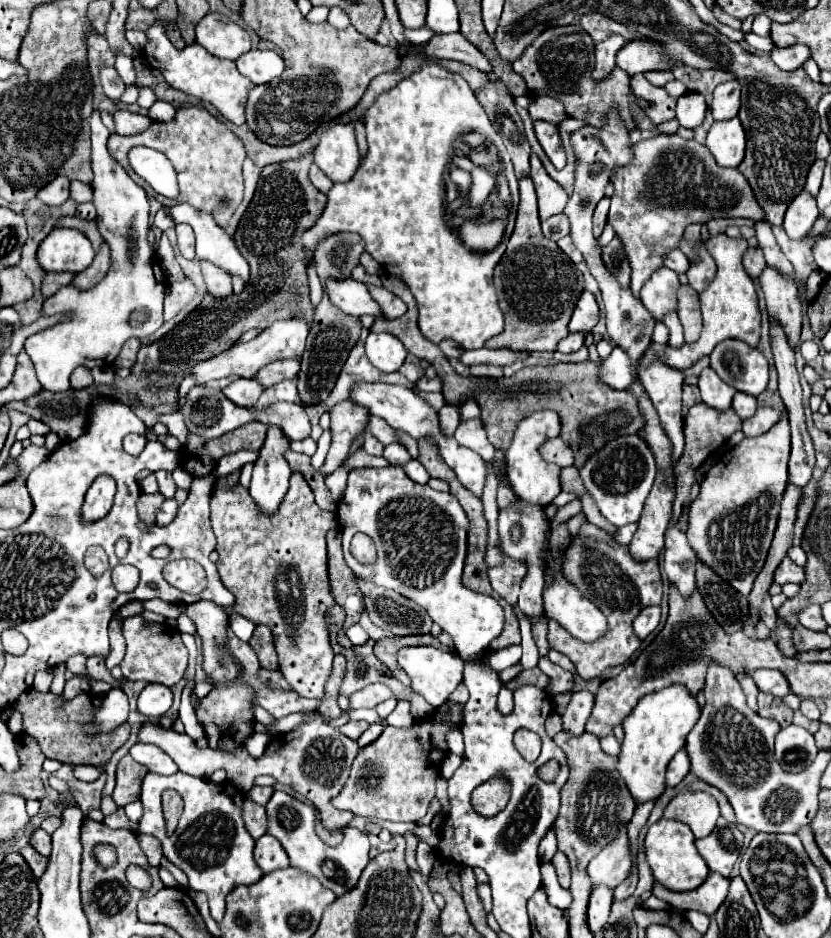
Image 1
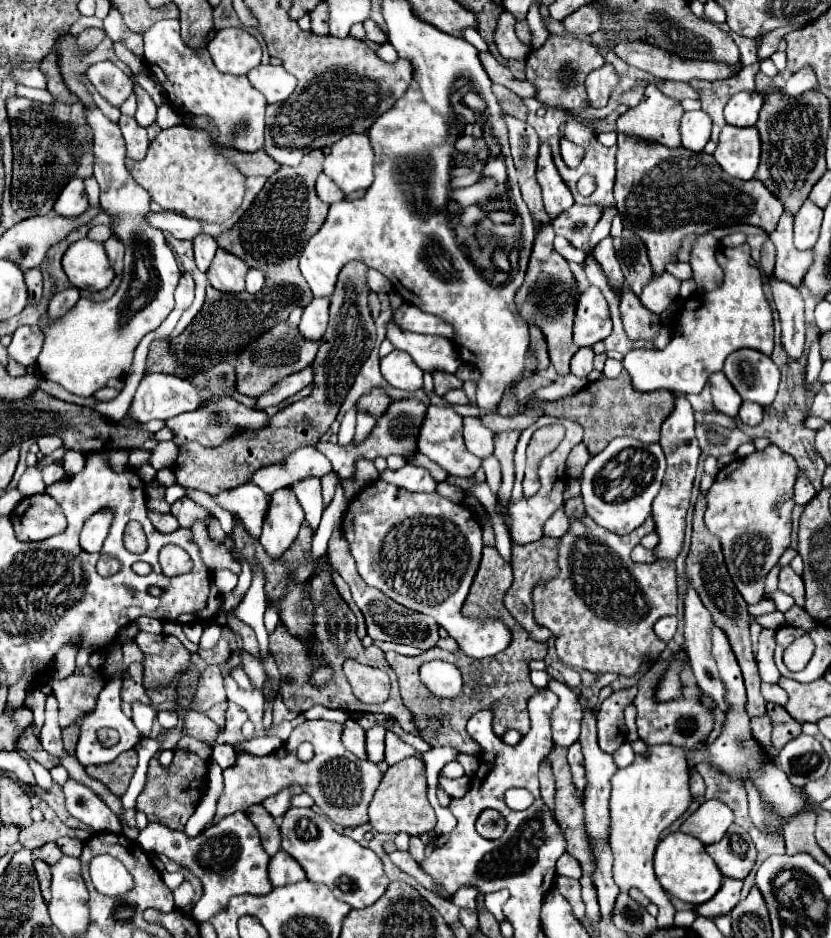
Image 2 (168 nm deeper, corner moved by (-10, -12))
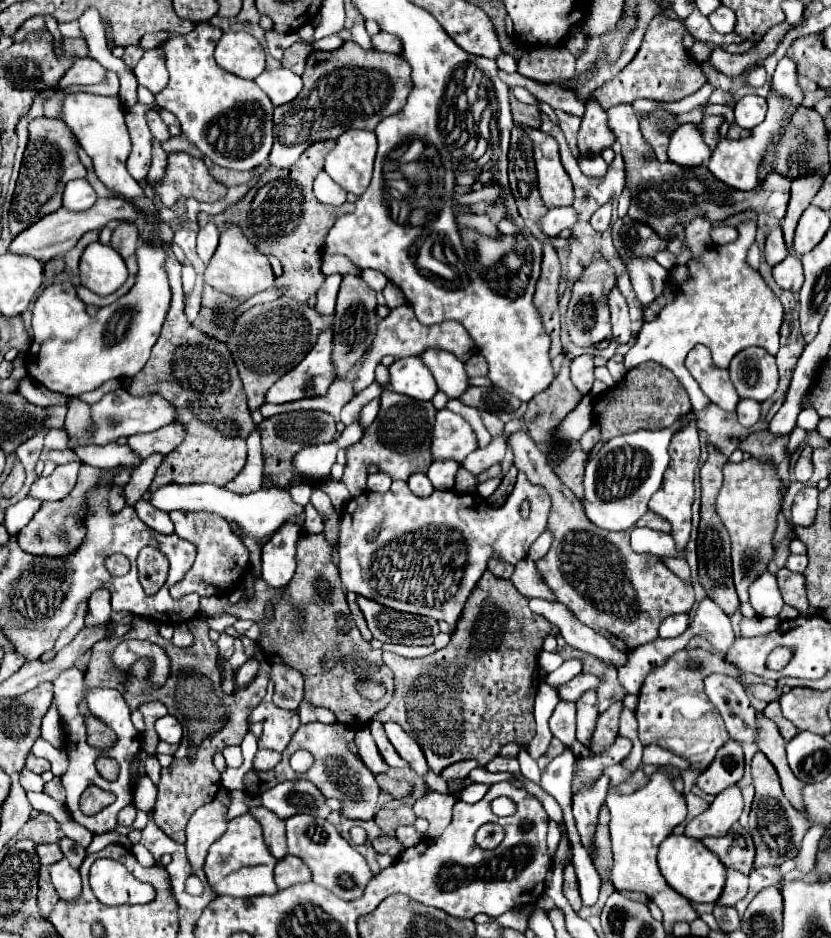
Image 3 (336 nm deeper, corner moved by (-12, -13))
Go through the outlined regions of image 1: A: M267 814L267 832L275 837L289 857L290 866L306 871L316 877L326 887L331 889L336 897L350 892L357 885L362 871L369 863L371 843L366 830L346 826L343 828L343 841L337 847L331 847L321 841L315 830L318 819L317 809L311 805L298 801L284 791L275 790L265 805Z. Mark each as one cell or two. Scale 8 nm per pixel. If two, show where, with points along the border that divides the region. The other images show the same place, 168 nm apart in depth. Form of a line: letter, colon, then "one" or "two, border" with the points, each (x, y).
A: one

